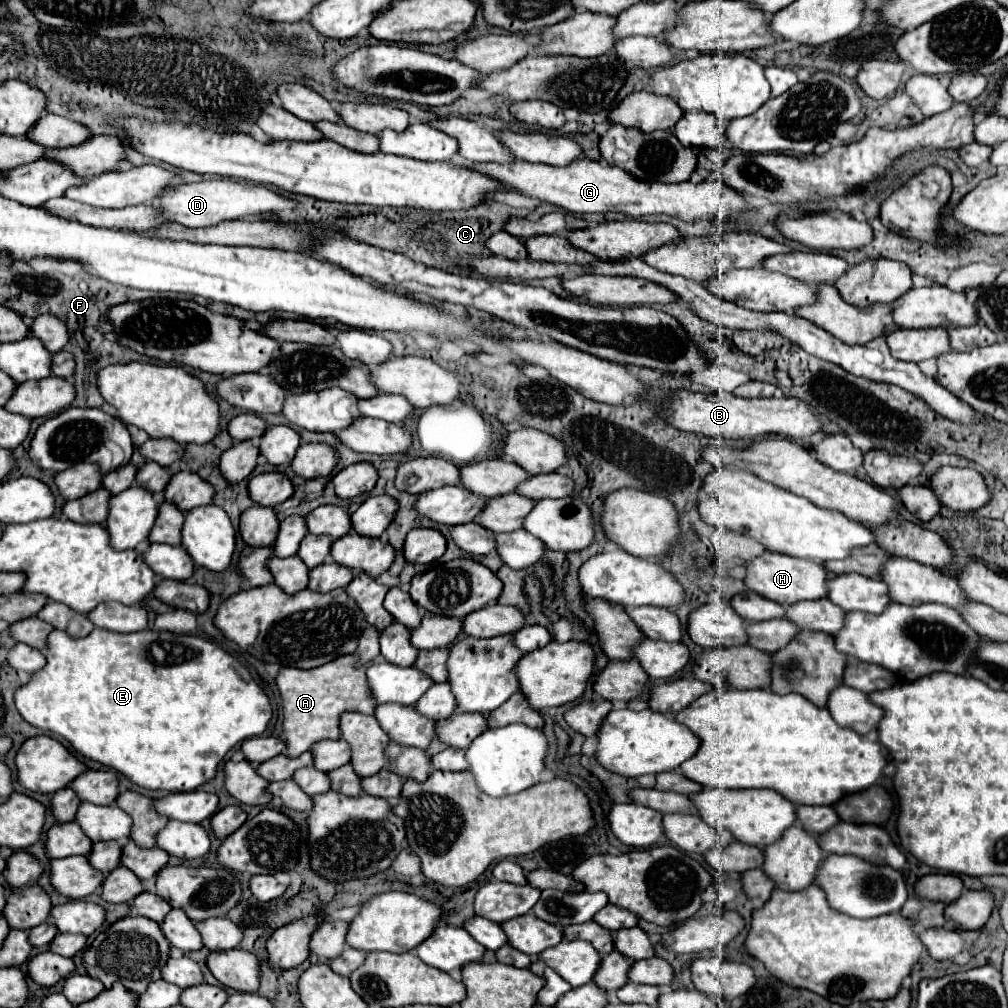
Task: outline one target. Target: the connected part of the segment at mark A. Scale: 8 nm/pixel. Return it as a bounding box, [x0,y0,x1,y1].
[276,655,374,757]

